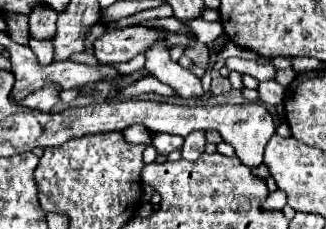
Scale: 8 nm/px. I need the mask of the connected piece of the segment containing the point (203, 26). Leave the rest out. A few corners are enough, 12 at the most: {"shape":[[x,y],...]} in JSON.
{"shape":[[187,21],[197,41],[206,45],[223,33],[219,21]]}

